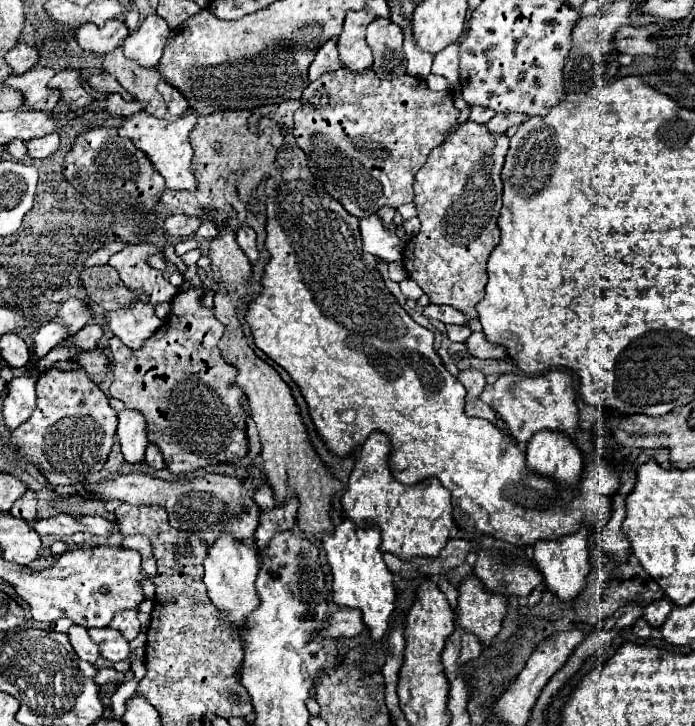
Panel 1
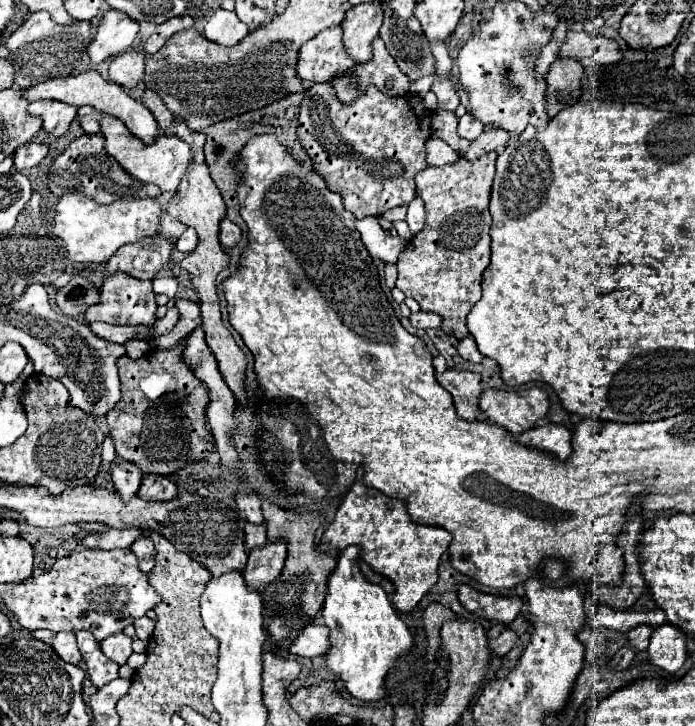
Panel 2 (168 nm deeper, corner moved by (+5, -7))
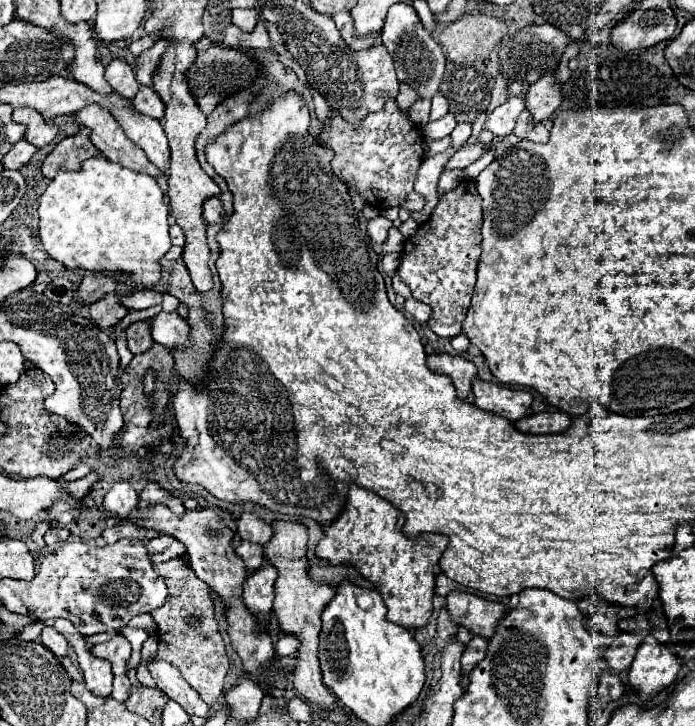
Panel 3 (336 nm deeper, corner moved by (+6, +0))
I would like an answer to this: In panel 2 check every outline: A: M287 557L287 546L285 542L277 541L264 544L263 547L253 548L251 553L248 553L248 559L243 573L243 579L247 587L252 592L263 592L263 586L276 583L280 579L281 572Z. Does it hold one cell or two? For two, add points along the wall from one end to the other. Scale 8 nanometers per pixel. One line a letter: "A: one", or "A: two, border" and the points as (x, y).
A: one

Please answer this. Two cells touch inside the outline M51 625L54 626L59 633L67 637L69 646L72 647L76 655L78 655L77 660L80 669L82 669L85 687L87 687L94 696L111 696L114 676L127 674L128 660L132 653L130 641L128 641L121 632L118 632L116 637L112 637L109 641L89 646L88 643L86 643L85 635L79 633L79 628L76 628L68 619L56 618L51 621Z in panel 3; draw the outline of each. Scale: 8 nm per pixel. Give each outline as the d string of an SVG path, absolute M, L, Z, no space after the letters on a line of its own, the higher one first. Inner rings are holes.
M56 618L51 621L51 625L59 633L67 637L69 646L78 655L77 660L80 669L82 669L85 687L94 696L111 696L115 676L111 669L111 663L94 656L94 653L91 651L91 646L86 643L85 635L79 633L79 628L76 628L68 619Z
M118 632L116 637L112 637L109 641L91 646L91 651L95 657L111 663L113 675L127 674L132 645L121 632Z

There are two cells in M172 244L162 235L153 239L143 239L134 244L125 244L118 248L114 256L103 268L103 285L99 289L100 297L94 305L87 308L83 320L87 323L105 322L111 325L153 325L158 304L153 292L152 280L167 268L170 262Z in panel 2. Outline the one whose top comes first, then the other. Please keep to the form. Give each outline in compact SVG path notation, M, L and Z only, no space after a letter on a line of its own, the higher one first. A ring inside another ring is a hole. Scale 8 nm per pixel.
M162 235L143 239L118 248L103 268L102 276L108 278L124 272L137 280L153 280L170 262L172 244Z
M118 272L118 275L104 278L103 285L99 289L100 297L94 305L87 308L83 320L87 323L105 322L111 325L153 325L158 304L153 292L152 280L137 280L132 276Z

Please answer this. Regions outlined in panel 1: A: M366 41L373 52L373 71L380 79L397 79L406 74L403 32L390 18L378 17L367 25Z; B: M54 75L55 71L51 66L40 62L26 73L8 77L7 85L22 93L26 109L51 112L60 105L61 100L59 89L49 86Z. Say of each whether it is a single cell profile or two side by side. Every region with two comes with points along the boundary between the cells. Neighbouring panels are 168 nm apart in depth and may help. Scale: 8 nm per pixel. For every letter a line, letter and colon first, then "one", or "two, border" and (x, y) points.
A: one
B: one

